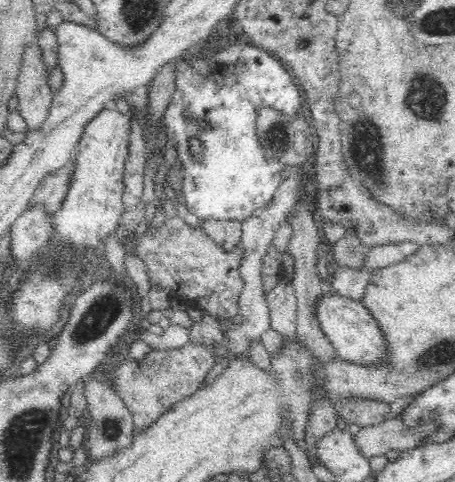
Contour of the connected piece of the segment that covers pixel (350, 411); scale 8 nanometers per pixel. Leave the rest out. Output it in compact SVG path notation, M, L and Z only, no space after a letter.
M341 400L335 406L338 417L347 424L355 423L361 428L381 424L391 414L390 404L377 400Z

